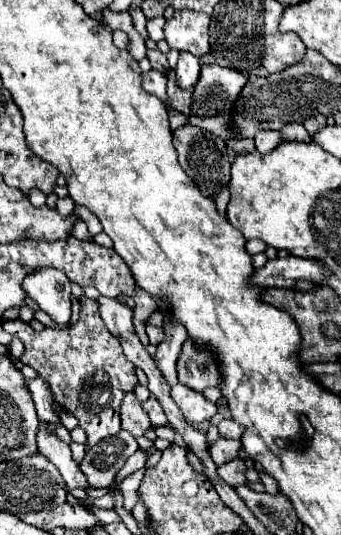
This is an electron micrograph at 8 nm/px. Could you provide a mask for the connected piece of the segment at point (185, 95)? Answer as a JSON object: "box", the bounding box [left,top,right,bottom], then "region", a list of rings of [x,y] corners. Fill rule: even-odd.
{"box":[168,72,192,114],"region":[[[174,72],[168,74],[168,96],[170,96],[170,106],[188,114],[190,112],[190,94],[192,90],[180,90],[174,78]]]}

